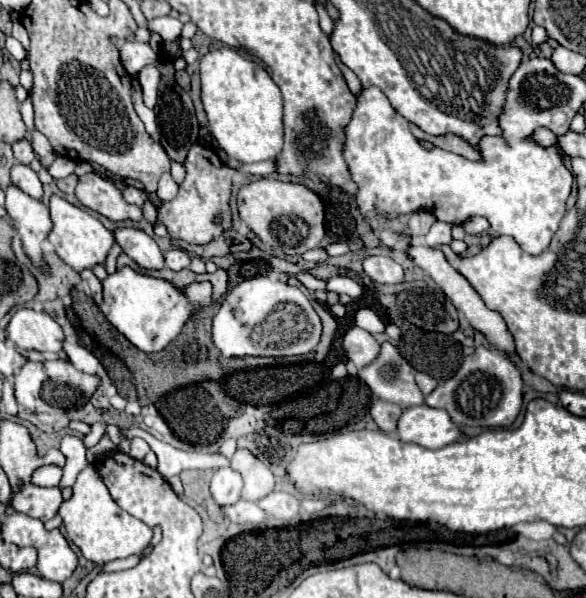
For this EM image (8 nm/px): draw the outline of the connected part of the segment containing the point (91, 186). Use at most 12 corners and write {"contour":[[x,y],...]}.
{"contour":[[98,174],[78,178],[82,206],[114,222],[142,220],[114,182]]}

